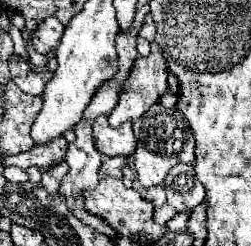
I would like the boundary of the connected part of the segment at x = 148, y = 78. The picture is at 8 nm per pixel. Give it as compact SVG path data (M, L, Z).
M162 53L138 57L120 91L116 109L108 115L108 123L118 127L126 121L142 117L168 89L168 67Z

